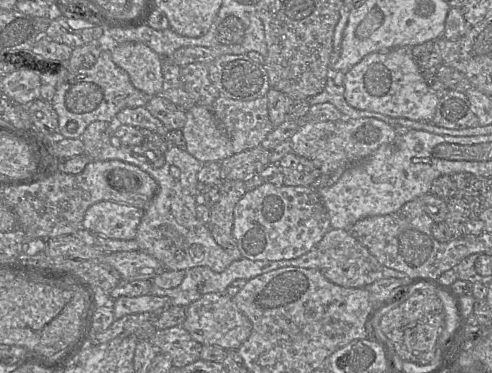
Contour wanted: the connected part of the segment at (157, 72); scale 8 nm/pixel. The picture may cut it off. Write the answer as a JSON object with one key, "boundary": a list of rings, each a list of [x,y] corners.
{"boundary":[[[141,42],[110,43],[113,62],[129,76],[133,86],[149,96],[159,95],[163,88],[161,57]]]}

